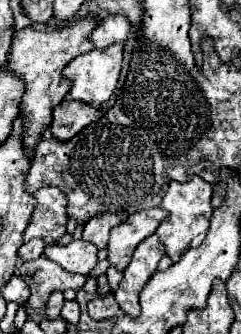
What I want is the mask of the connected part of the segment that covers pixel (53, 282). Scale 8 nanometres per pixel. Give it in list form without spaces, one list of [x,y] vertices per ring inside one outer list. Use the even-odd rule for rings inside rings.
[[[40,256],[32,262],[24,262],[20,268],[20,276],[24,282],[30,286],[30,298],[26,300],[24,308],[40,310],[48,302],[48,296],[52,292],[64,292],[68,288],[80,290],[86,282],[86,276],[80,274],[70,274],[60,268],[60,264]]]

